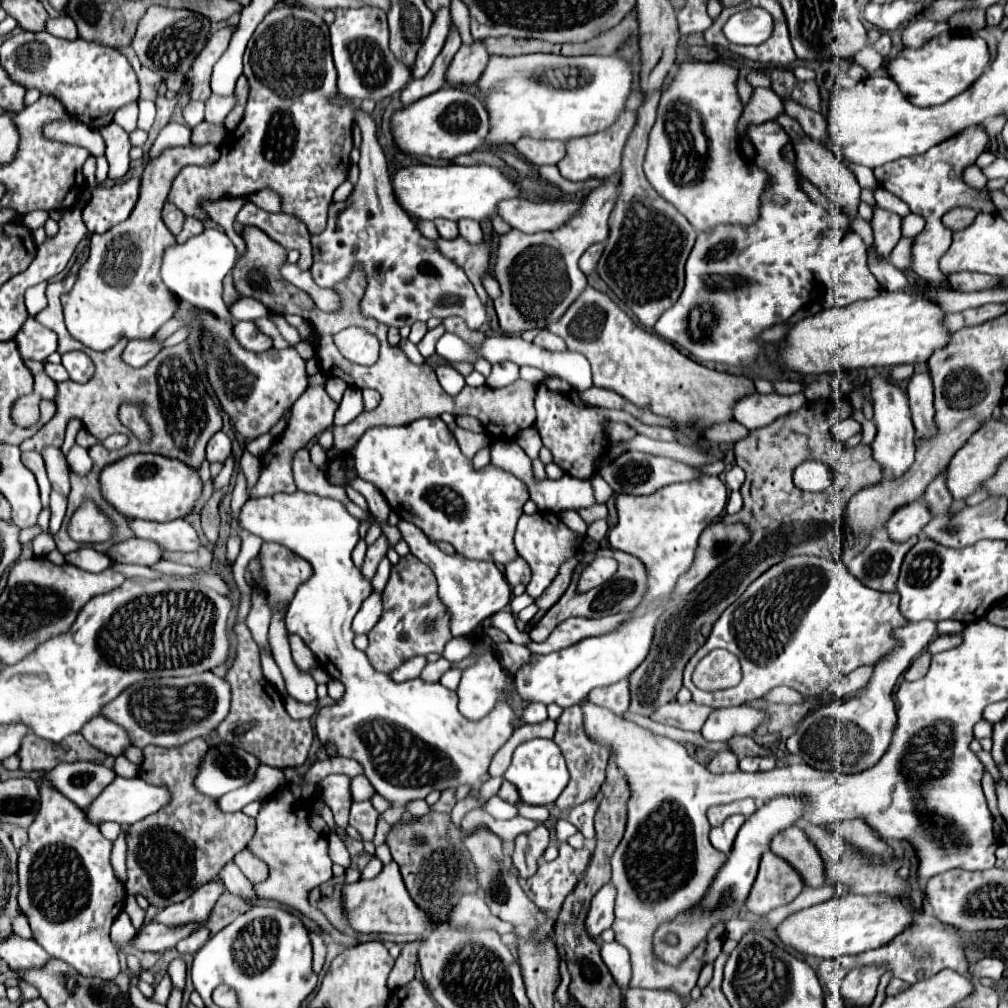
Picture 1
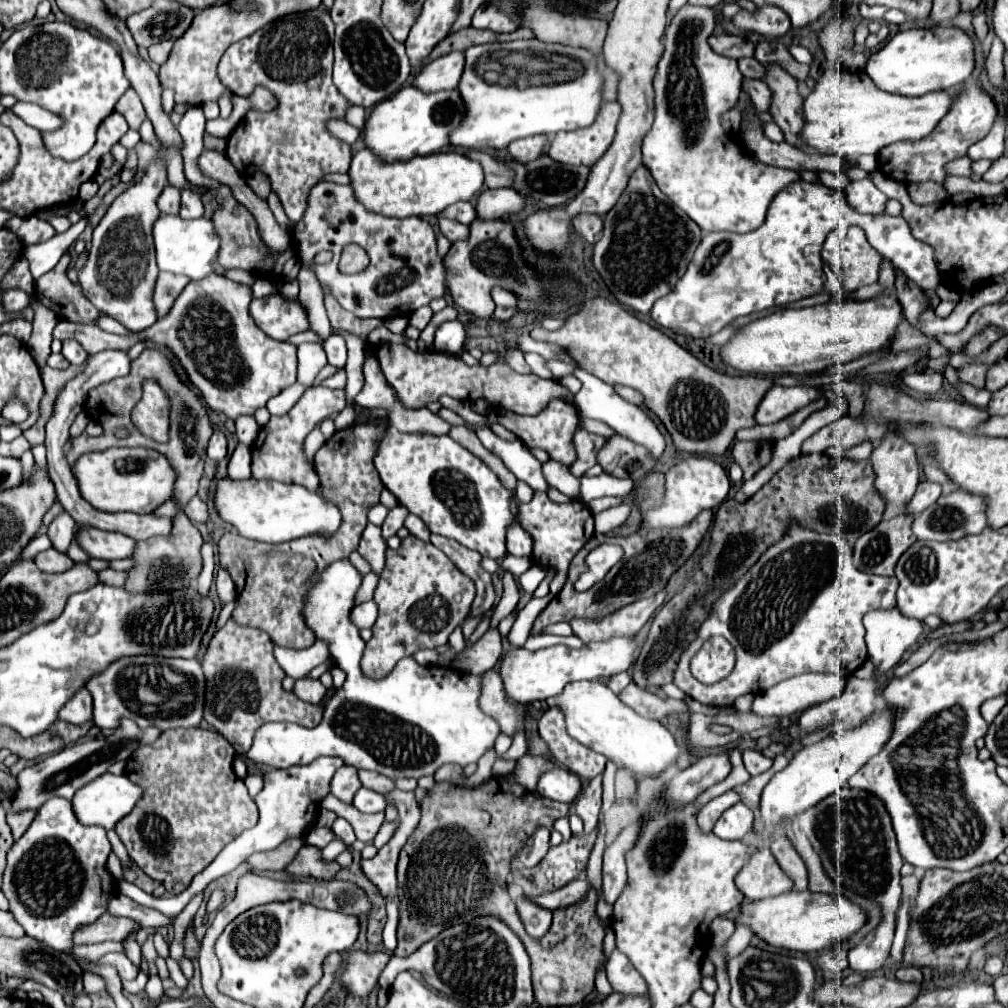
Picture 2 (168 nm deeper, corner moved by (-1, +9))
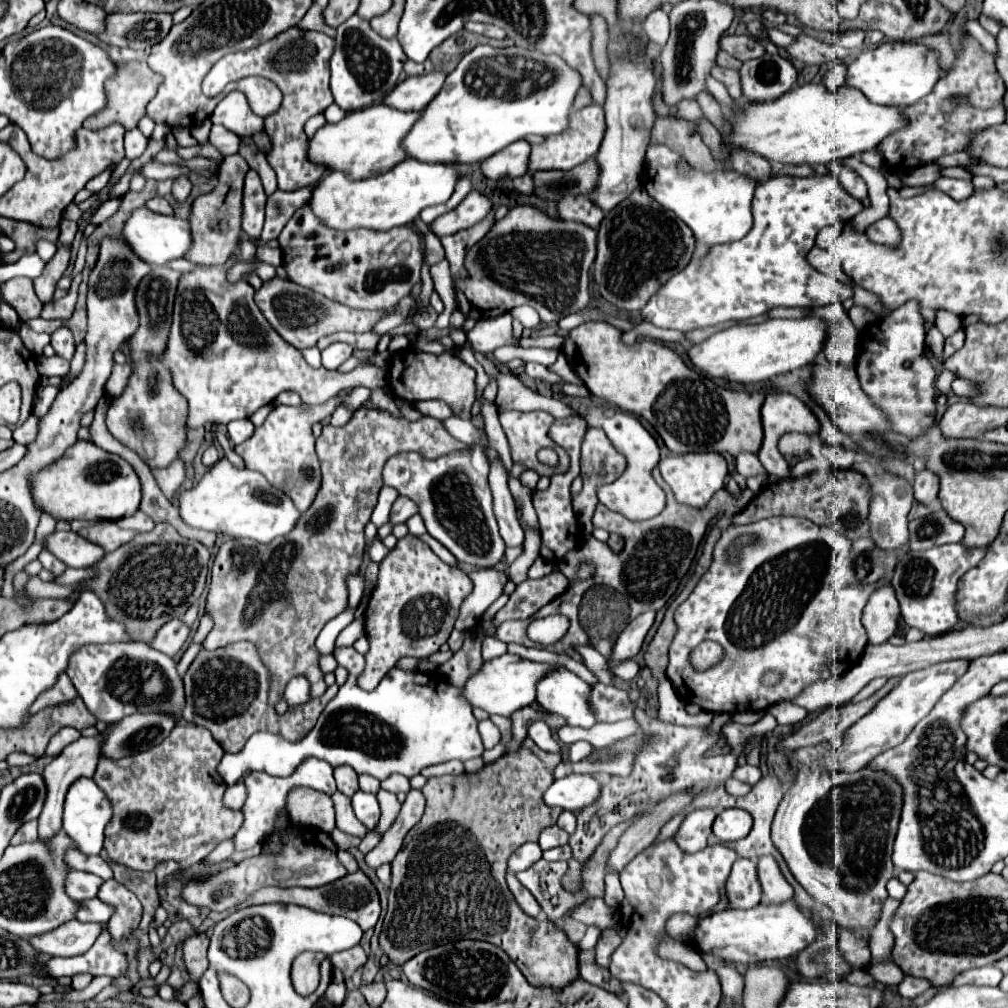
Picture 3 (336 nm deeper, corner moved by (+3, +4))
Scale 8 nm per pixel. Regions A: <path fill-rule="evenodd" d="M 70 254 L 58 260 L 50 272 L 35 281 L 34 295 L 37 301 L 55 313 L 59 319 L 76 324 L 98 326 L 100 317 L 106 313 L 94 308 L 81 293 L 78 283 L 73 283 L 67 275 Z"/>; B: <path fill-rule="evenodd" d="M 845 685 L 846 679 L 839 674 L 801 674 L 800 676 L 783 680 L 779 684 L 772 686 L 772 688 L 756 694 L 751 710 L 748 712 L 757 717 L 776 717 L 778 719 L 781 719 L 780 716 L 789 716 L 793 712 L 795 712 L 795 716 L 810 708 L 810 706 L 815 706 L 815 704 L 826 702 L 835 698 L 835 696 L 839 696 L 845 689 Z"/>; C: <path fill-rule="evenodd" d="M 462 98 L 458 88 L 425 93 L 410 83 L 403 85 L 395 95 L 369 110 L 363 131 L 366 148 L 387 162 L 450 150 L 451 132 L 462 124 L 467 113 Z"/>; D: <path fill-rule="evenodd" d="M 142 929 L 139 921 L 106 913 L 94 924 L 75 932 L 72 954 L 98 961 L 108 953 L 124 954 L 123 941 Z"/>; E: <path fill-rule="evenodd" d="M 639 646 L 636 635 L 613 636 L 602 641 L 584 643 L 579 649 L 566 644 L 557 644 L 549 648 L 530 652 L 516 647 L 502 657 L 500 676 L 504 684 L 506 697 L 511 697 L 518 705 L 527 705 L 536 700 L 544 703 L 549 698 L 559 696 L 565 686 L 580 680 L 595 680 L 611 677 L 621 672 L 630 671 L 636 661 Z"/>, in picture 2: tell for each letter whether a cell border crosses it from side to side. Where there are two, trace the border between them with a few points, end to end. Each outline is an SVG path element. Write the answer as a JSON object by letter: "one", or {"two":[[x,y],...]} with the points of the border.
{"A":"one","B":"one","C":"one","D":{"two":[[121,942],[106,940],[97,943],[75,944]]},"E":"one"}

